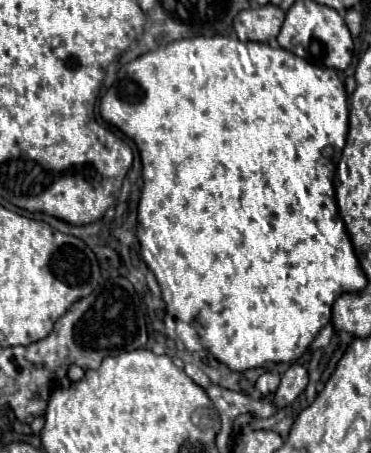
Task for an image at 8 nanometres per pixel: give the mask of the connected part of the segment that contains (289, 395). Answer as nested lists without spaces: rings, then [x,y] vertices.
[[[299,363],[291,365],[281,377],[281,385],[279,385],[277,393],[273,395],[273,405],[277,409],[285,409],[287,405],[291,405],[305,391],[307,381],[309,381],[307,369]]]

